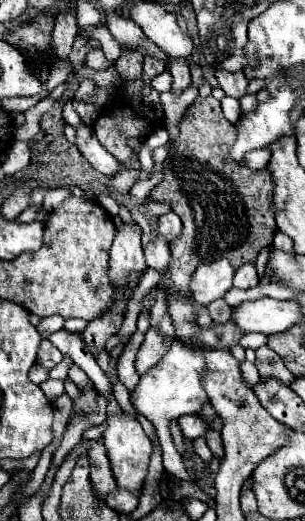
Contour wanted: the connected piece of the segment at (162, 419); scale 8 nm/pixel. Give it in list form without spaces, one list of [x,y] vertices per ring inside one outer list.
[[[174,340],[168,354],[154,368],[150,368],[146,374],[142,374],[138,386],[130,392],[132,406],[138,410],[138,414],[146,416],[154,424],[154,428],[158,430],[158,438],[160,438],[160,446],[162,446],[162,458],[164,458],[164,470],[176,478],[190,482],[193,480],[184,468],[184,460],[172,444],[170,424],[184,414],[198,414],[202,404],[208,400],[206,392],[202,390],[202,382],[200,382],[202,366],[204,366],[204,358],[202,358],[200,350],[188,348],[188,346],[180,344],[178,340]]]

